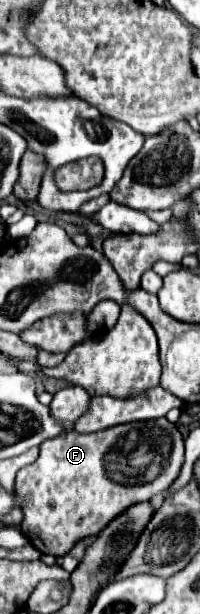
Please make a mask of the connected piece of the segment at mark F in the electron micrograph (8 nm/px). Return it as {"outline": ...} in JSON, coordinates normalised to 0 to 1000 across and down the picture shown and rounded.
{"outline":[[[830,681],[650,687],[560,694],[510,704],[390,707],[320,704],[290,713],[200,723],[200,739],[170,756],[110,762],[80,775],[80,805],[110,821],[110,870],[150,876],[150,886],[190,889],[210,902],[320,906],[370,886],[440,873],[490,873],[520,853],[550,853],[620,827],[690,821],[710,814],[760,814],[780,805],[840,798],[840,792],[890,779],[920,756],[920,713],[900,700]]]}

